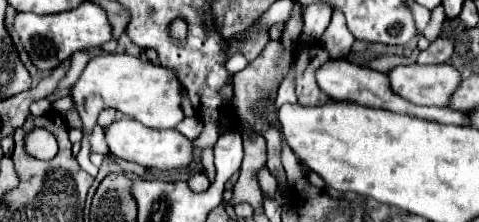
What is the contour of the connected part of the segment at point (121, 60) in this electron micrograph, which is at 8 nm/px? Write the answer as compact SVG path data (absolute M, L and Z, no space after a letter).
M99 54L91 58L81 78L71 88L71 96L75 102L75 110L81 114L81 120L85 126L81 149L76 159L81 168L92 177L96 177L98 169L90 161L87 134L97 124L97 116L103 108L115 108L149 128L175 128L185 118L183 108L181 108L183 86L175 78L175 70L167 70L165 66L145 62L129 54Z

